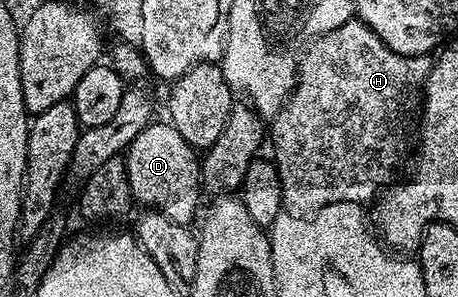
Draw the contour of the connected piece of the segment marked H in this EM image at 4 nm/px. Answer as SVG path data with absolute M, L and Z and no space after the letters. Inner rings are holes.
M352 17L345 25L325 33L320 39L316 39L304 50L299 61L299 76L295 79L295 88L291 90L291 96L287 104L276 113L273 124L270 126L269 135L275 138L275 155L273 162L279 170L281 177L281 189L283 190L284 208L295 213L314 213L323 207L337 205L341 201L367 205L372 202L392 182L391 174L399 167L403 154L407 151L407 130L411 127L411 115L418 116L423 102L423 88L427 86L427 78L431 72L433 62L431 55L398 55L393 53L373 33L373 29L359 22L358 18Z

